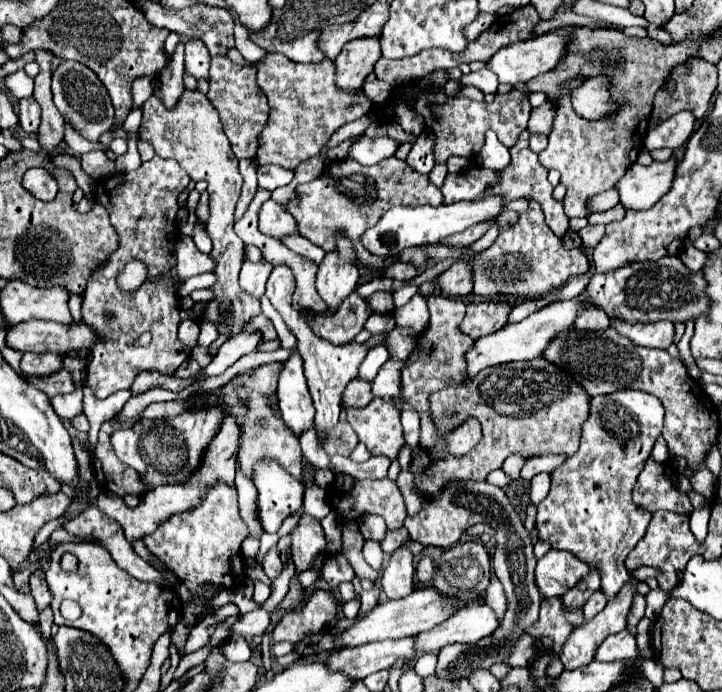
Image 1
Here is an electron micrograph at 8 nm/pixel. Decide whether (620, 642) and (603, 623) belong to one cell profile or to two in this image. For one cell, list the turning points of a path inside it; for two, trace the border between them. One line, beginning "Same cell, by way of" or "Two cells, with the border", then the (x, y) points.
Two cells, with the border (594, 660), (597, 649), (609, 635), (620, 633), (623, 629), (626, 629)

